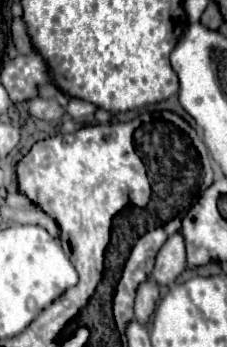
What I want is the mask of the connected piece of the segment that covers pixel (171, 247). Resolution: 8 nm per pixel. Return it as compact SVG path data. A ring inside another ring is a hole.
M176 232L164 242L162 250L158 252L152 278L160 286L166 286L172 284L184 268L186 268L186 244L182 232Z

